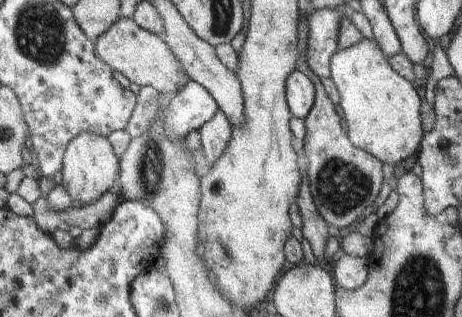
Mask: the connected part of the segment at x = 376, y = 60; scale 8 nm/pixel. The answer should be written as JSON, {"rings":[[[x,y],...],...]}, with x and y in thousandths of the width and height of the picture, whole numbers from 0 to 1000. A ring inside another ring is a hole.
{"rings":[[[786,120],[779,136],[734,155],[716,180],[712,218],[734,287],[747,407],[768,464],[799,479],[827,514],[853,524],[903,486],[918,426],[911,312],[894,265],[842,205],[810,126]]]}

